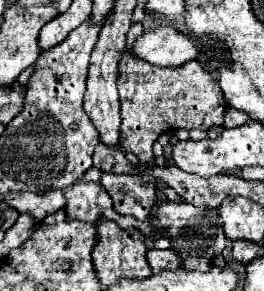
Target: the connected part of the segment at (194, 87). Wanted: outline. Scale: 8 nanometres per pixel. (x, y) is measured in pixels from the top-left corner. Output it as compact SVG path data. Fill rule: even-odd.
M123 53L119 69L121 135L119 143L123 151L131 151L139 157L139 163L153 161L153 143L161 133L177 129L213 129L223 125L225 111L229 109L217 79L197 61L189 61L179 69L155 67L143 59Z

